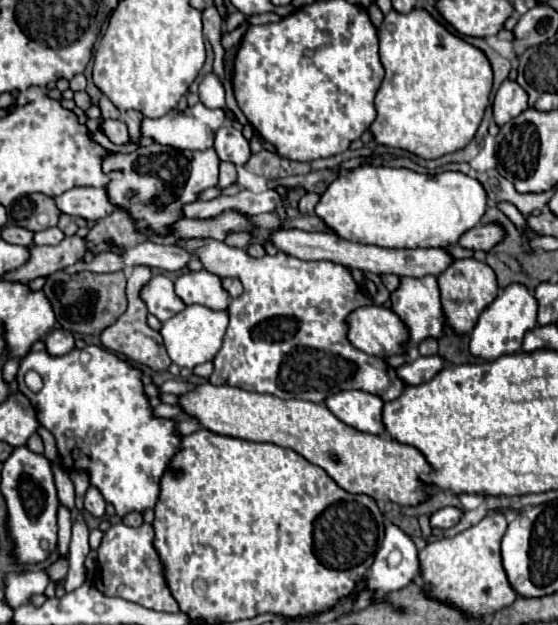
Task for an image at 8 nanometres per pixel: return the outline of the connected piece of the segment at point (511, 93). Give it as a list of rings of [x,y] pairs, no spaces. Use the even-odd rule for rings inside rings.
[[[504,80],[494,98],[494,122],[498,126],[516,118],[528,108],[528,94],[516,80]]]

